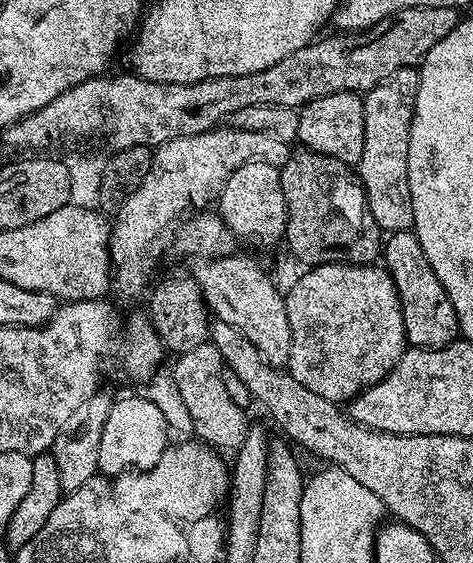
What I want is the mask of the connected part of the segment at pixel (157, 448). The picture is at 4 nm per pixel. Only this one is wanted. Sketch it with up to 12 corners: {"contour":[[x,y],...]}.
{"contour":[[147,395],[113,400],[98,470],[162,459],[170,430]]}

